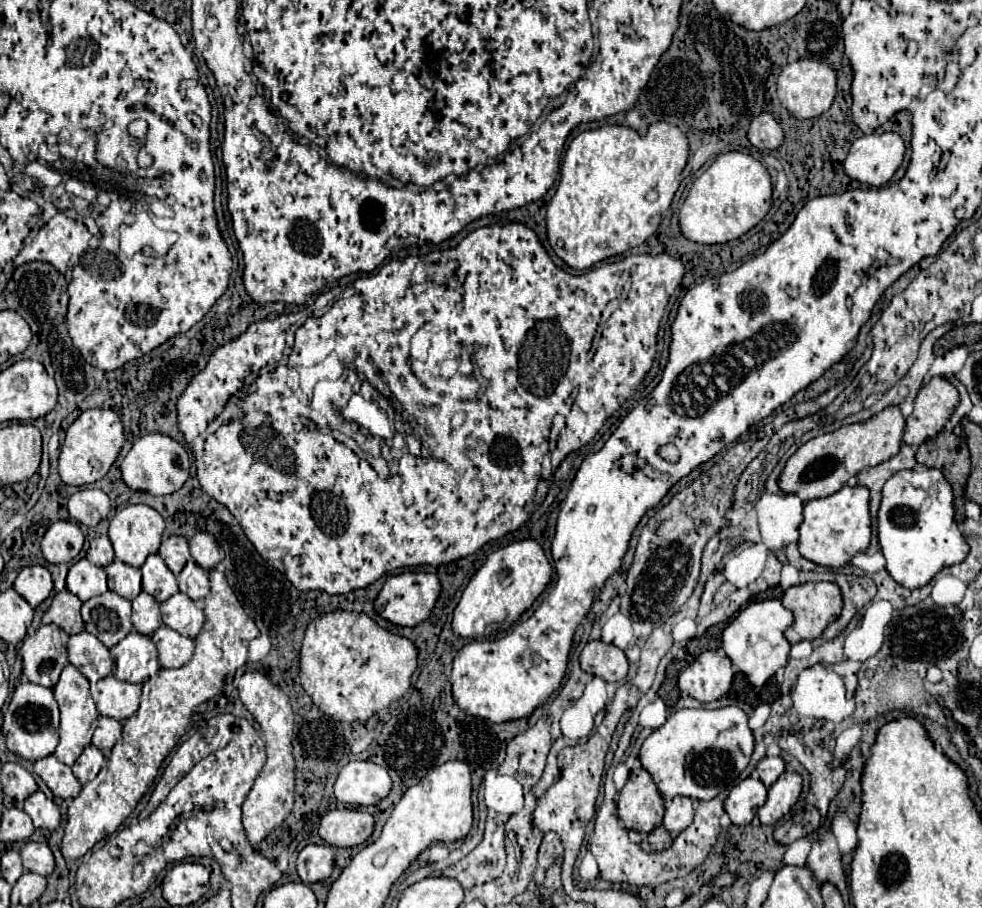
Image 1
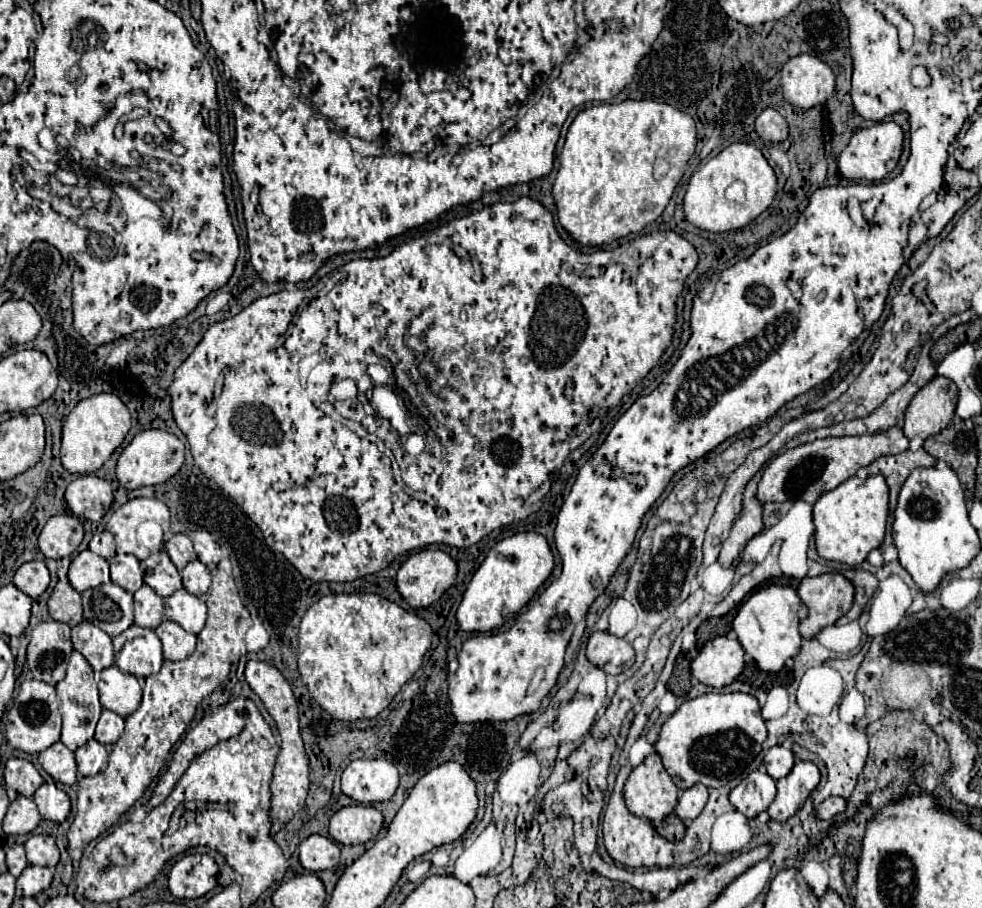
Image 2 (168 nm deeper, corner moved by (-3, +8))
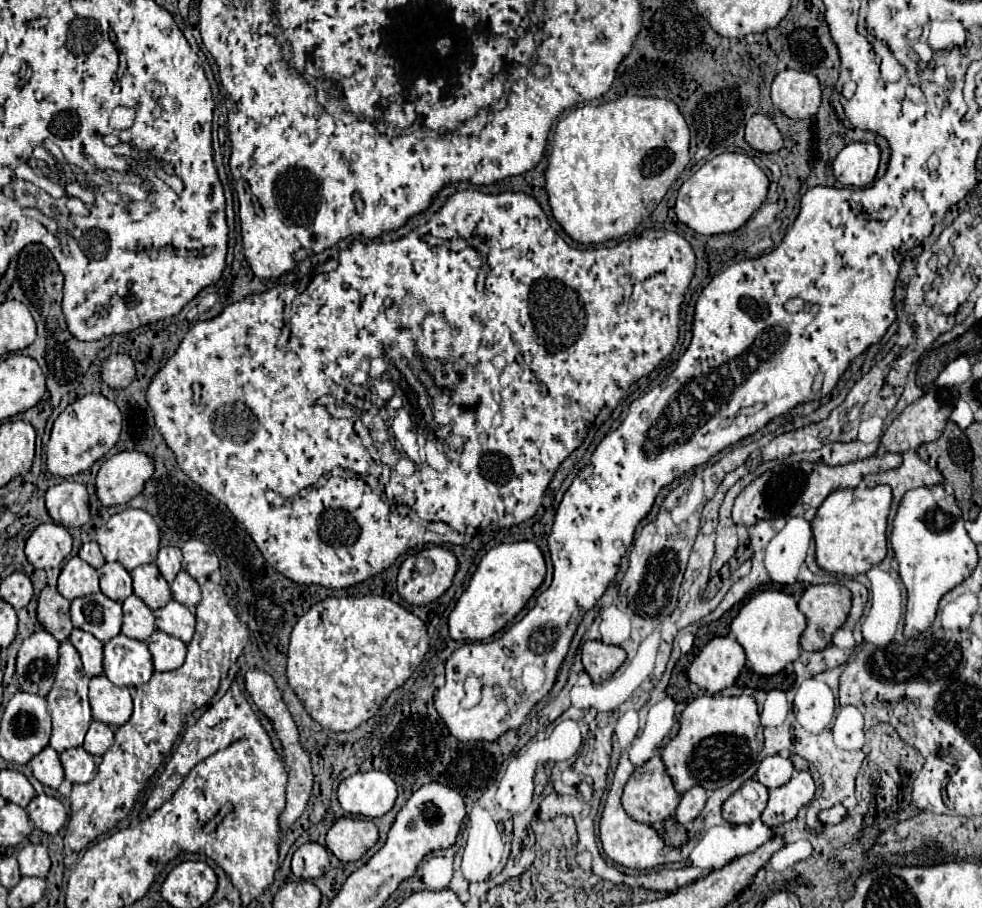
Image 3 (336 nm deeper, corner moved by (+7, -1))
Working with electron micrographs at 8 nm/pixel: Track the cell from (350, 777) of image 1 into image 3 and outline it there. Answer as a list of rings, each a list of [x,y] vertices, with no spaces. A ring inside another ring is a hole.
[[[382,771],[354,773],[338,785],[338,801],[342,809],[370,819],[388,813],[394,807],[396,795],[396,783]]]

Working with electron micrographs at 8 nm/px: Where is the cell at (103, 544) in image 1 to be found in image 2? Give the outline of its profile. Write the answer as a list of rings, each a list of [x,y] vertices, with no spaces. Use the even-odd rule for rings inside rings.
[[[108,530],[100,532],[100,534],[94,534],[94,538],[90,540],[90,550],[106,560],[110,560],[114,554],[116,554],[116,542],[112,538],[112,534]]]

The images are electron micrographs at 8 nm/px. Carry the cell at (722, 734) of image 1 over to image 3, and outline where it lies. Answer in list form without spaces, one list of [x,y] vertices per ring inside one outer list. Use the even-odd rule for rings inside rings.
[[[704,695],[694,699],[680,717],[678,735],[662,749],[662,759],[678,793],[686,793],[694,785],[714,791],[742,775],[764,749],[764,727],[760,723],[758,705],[752,695],[724,697]]]

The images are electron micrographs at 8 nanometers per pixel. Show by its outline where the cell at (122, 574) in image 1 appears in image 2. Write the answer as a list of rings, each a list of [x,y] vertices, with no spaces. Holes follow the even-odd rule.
[[[116,554],[110,560],[110,576],[112,582],[122,586],[128,592],[136,592],[144,582],[142,582],[142,568],[138,558],[132,554]]]

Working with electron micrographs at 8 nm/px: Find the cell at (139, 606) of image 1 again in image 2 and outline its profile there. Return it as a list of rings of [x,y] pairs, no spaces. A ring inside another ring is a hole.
[[[140,586],[134,592],[134,622],[144,628],[158,628],[164,620],[164,602],[162,598],[150,588]]]

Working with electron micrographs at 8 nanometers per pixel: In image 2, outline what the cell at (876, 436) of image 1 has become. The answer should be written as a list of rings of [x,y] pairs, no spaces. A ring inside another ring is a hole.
[[[898,426],[890,430],[882,430],[878,434],[834,436],[834,438],[818,438],[814,442],[806,442],[770,460],[758,484],[758,498],[762,504],[764,502],[786,502],[786,500],[798,500],[798,498],[802,498],[808,504],[814,504],[820,494],[834,490],[844,480],[852,478],[858,468],[868,466],[872,460],[880,456],[900,454],[906,448],[908,448],[908,438]]]

